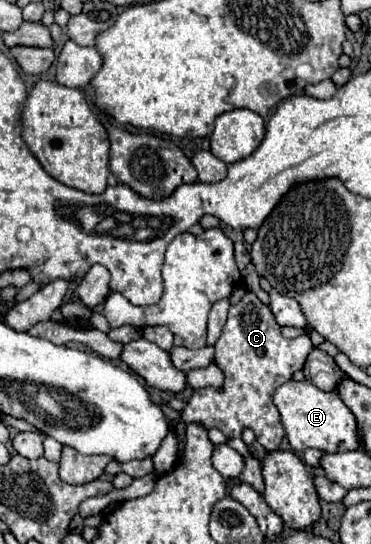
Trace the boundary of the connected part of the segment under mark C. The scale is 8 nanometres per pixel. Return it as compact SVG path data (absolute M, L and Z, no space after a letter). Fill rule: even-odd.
M248 291L240 303L230 307L228 321L216 341L214 361L224 371L224 389L216 391L204 387L194 391L182 411L182 421L198 423L204 429L216 427L226 437L240 437L242 431L250 427L266 451L276 451L284 437L284 425L276 405L272 403L272 395L280 383L290 381L292 373L304 367L310 351L312 341L308 335L284 339L272 311L252 291Z

